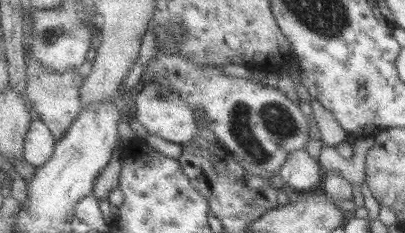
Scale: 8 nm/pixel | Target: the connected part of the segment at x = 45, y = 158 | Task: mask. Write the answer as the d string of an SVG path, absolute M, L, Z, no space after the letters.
M36 117L27 136L26 162L39 168L53 159L59 140L47 122Z

